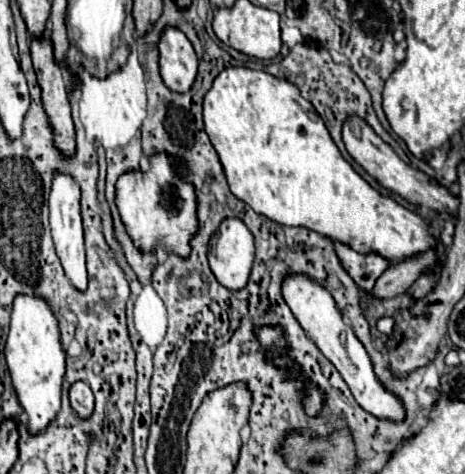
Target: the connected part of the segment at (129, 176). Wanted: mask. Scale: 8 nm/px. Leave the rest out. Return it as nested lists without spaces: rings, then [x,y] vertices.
[[[155,155],[149,159],[147,173],[131,171],[121,175],[117,181],[117,207],[127,233],[141,251],[153,251],[163,243],[169,253],[177,253],[181,257],[189,255],[189,239],[197,231],[195,191],[189,183],[177,179],[171,157]]]

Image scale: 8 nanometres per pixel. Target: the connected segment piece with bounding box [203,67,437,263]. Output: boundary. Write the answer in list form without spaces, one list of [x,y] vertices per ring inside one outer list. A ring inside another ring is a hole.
[[[245,67],[223,69],[203,99],[203,119],[205,131],[221,159],[231,193],[255,213],[281,225],[317,231],[329,239],[347,243],[359,253],[377,251],[391,263],[435,247],[437,241],[427,233],[427,223],[417,213],[401,207],[391,197],[381,195],[343,159],[315,107],[287,79]]]

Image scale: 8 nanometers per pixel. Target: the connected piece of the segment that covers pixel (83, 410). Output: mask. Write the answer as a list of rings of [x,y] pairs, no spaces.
[[[75,381],[69,389],[71,407],[79,413],[79,417],[89,417],[93,413],[93,391],[85,381]]]

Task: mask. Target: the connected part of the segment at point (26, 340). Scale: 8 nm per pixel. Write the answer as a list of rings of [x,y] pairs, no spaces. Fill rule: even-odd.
[[[23,293],[15,297],[5,359],[19,403],[29,415],[29,431],[39,433],[55,419],[61,407],[61,385],[65,375],[65,351],[61,347],[59,323],[51,305],[43,301],[43,297]]]

